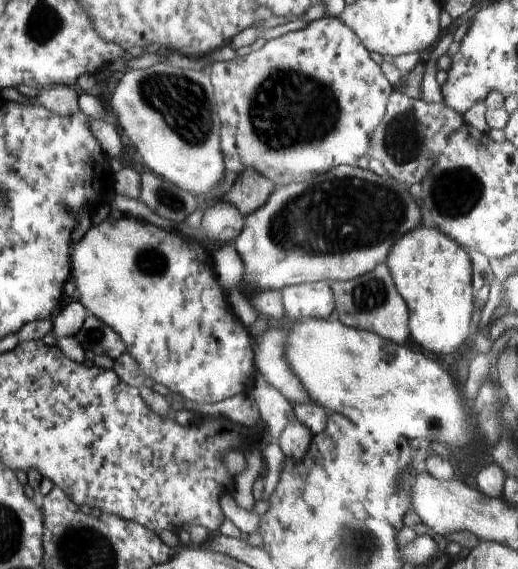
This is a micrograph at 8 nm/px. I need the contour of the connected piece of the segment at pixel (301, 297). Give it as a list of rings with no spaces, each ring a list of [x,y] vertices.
[[[317,282],[290,285],[280,289],[285,315],[293,321],[307,318],[328,319],[331,311],[337,308],[337,299],[333,299],[327,283]]]

